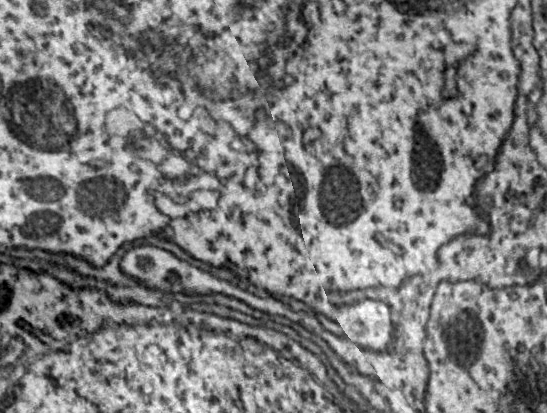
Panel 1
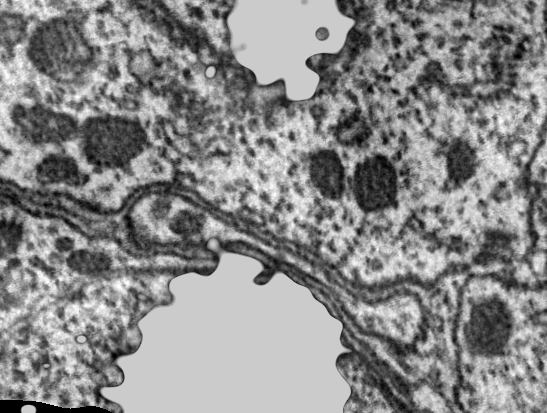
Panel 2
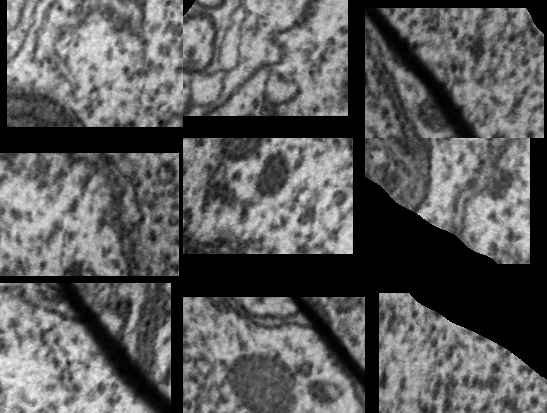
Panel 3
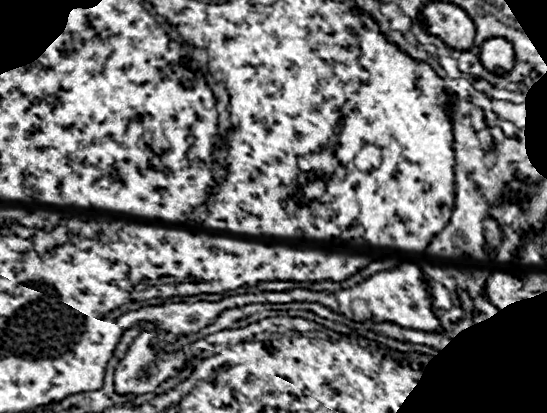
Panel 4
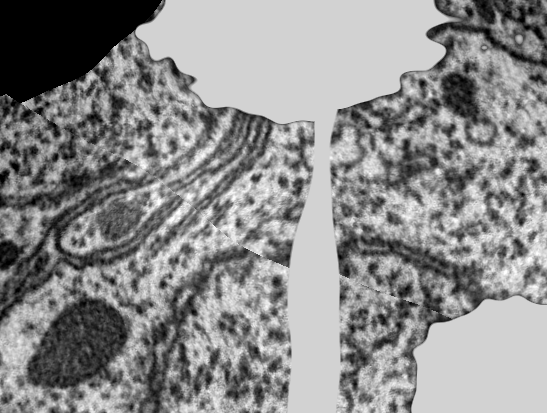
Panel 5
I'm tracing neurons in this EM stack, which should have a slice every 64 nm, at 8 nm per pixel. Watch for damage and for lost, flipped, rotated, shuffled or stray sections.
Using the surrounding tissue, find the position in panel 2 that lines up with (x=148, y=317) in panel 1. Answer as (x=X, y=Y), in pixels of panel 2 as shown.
(x=164, y=259)

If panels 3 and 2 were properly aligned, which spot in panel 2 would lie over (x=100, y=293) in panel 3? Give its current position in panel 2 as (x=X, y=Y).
(x=427, y=365)

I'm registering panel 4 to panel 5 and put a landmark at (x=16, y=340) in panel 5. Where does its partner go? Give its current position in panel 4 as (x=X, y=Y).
(x=10, y=396)

